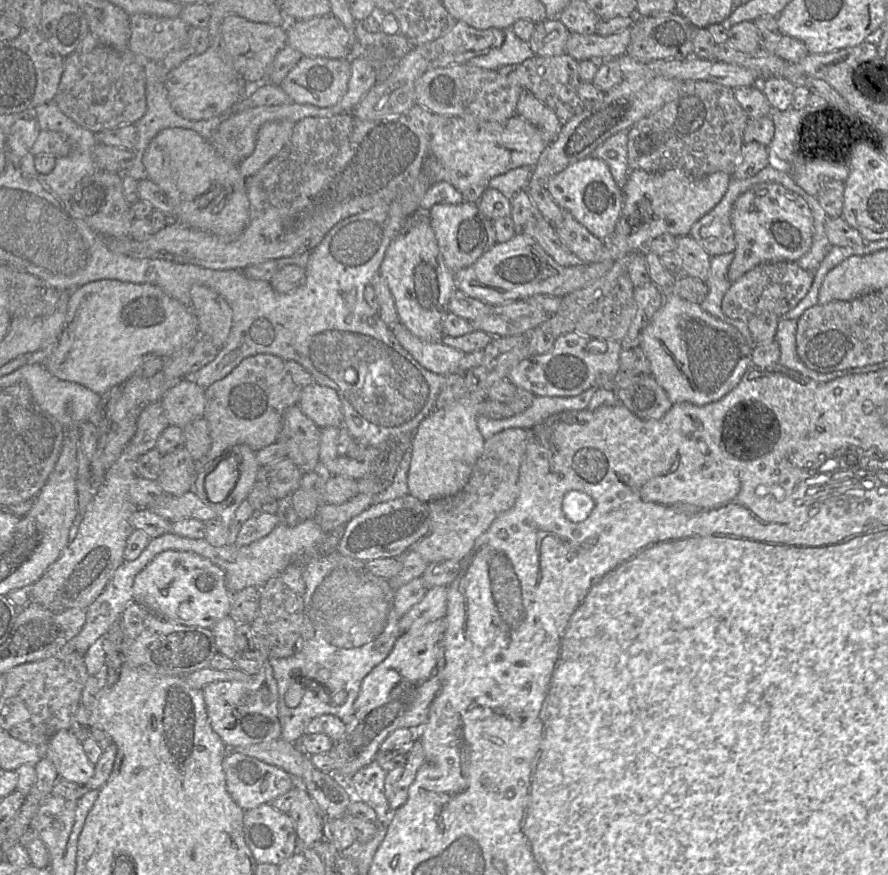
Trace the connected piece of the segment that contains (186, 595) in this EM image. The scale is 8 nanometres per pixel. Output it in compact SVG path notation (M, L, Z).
M177 550L159 553L135 576L133 598L155 614L186 626L211 628L231 609L222 569L196 553Z

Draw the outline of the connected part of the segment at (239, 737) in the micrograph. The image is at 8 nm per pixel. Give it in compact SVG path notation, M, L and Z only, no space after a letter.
M263 655L261 657L262 667L250 680L215 681L207 684L202 689L211 727L228 748L268 742L281 737L282 727L278 713L278 686L268 657Z

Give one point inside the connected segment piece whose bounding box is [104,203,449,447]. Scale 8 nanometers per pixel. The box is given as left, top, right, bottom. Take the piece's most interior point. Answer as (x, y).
(326, 325)

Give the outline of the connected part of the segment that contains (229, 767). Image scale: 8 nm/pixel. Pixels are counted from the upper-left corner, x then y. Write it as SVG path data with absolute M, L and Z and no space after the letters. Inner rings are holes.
M229 750L222 762L229 794L244 811L261 804L271 804L279 796L290 791L296 780L283 769L267 764L257 758Z

